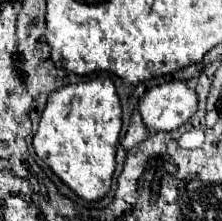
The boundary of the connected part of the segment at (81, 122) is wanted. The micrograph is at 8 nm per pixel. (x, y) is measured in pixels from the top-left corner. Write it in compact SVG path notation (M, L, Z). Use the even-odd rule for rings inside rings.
M97 76L87 82L71 84L49 94L49 102L41 114L39 130L33 136L35 154L83 200L99 200L107 194L111 186L111 176L115 170L115 150L121 132L121 102L115 92L111 78Z

